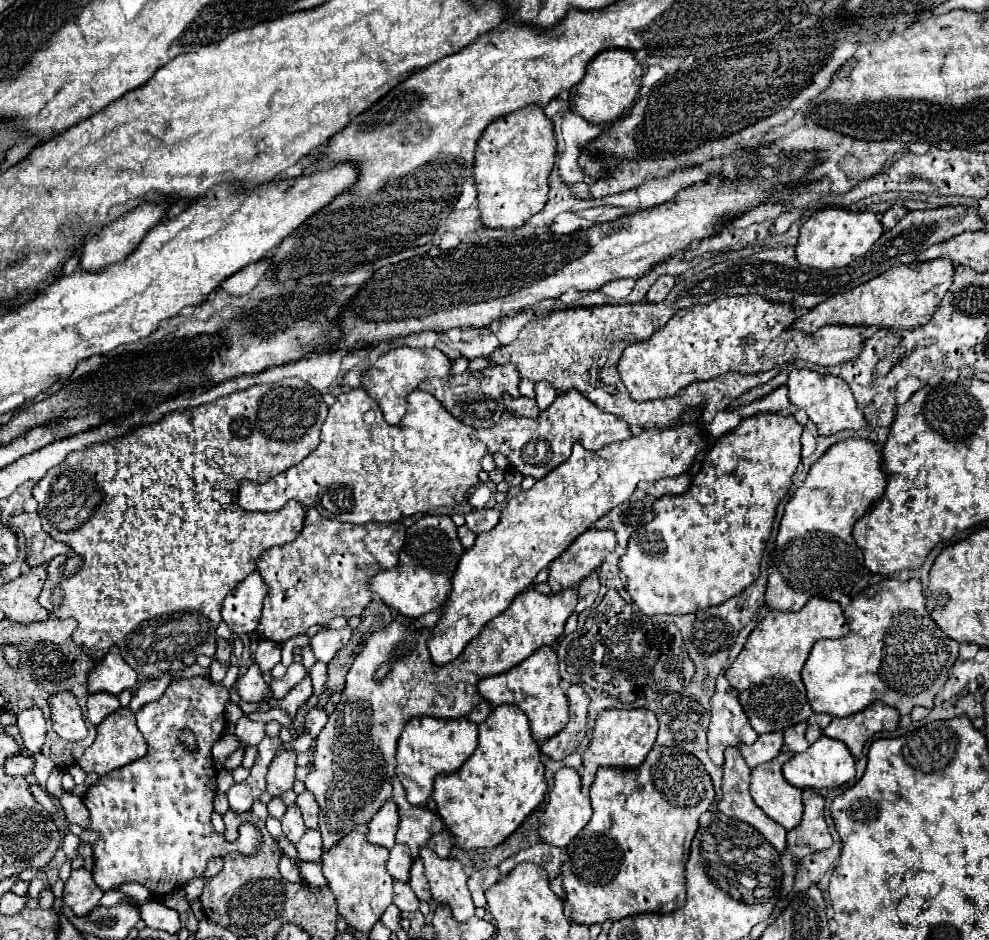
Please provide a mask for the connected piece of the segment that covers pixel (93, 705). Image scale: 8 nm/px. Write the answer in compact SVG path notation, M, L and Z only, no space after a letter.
M92 693L88 697L86 707L88 707L88 721L92 725L98 725L98 723L102 723L104 717L118 711L120 703L118 703L118 697L112 693Z

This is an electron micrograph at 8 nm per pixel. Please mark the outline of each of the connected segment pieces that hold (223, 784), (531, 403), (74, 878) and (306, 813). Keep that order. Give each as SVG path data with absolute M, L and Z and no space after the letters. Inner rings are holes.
M228 769L218 771L218 791L220 791L220 793L226 793L226 791L228 791L232 785L234 785L232 771L228 771Z
M506 395L506 399L504 399L504 403L506 403L506 409L512 405L512 409L510 411L514 411L516 415L524 415L524 417L538 417L538 405L536 405L536 401L534 399L526 399L526 397L520 397L520 399L512 399L512 397L508 397Z
M76 869L64 883L62 899L76 915L86 915L100 903L102 895L104 891L94 883L92 873L86 869Z
M304 791L298 795L296 799L296 805L300 807L302 811L302 817L306 821L306 827L310 829L316 829L318 827L318 803L314 799L314 795L310 791Z

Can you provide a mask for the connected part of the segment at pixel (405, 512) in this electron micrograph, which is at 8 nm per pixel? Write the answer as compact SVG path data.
M352 389L336 397L336 403L328 411L328 419L322 425L320 445L298 465L272 477L266 483L242 481L238 489L238 503L248 511L276 511L290 499L300 501L304 507L316 507L320 515L364 525L370 521L396 523L416 513L426 513L444 505L458 505L476 485L482 471L480 459L486 455L486 445L474 439L476 429L464 425L452 417L436 397L426 391L412 391L408 395L408 407L400 423L390 425L384 421L378 403L364 393L364 389Z

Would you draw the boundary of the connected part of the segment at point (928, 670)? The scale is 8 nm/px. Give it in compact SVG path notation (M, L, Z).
M884 577L880 583L860 591L844 609L844 615L850 623L848 635L834 641L818 641L812 647L802 669L802 681L806 685L806 697L812 711L828 713L832 717L846 717L860 713L872 701L884 701L886 705L898 709L900 715L910 713L916 705L932 709L934 697L946 683L948 671L958 657L960 645L952 641L946 633L942 633L932 621L930 613L924 607L920 579L910 579L902 583L892 577Z

